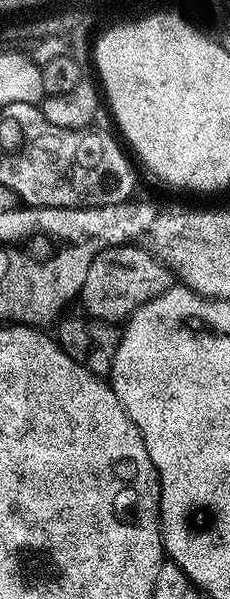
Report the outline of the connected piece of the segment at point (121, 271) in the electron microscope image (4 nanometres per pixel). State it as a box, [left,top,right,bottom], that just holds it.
[80,246,176,323]

